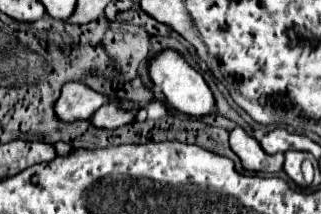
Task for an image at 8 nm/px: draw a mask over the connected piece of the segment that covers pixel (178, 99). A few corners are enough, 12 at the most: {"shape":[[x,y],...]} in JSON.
{"shape":[[175,49],[149,59],[167,103],[191,117],[215,111],[205,79]]}

